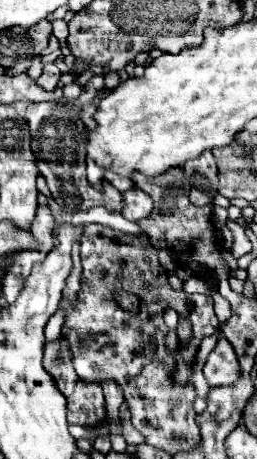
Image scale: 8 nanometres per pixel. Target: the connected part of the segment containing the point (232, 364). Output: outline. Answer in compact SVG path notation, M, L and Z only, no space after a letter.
M220 337L214 351L208 355L208 361L204 365L204 377L210 387L222 387L226 383L234 383L238 375L240 375L238 357L234 349L230 349L230 343L224 337Z

